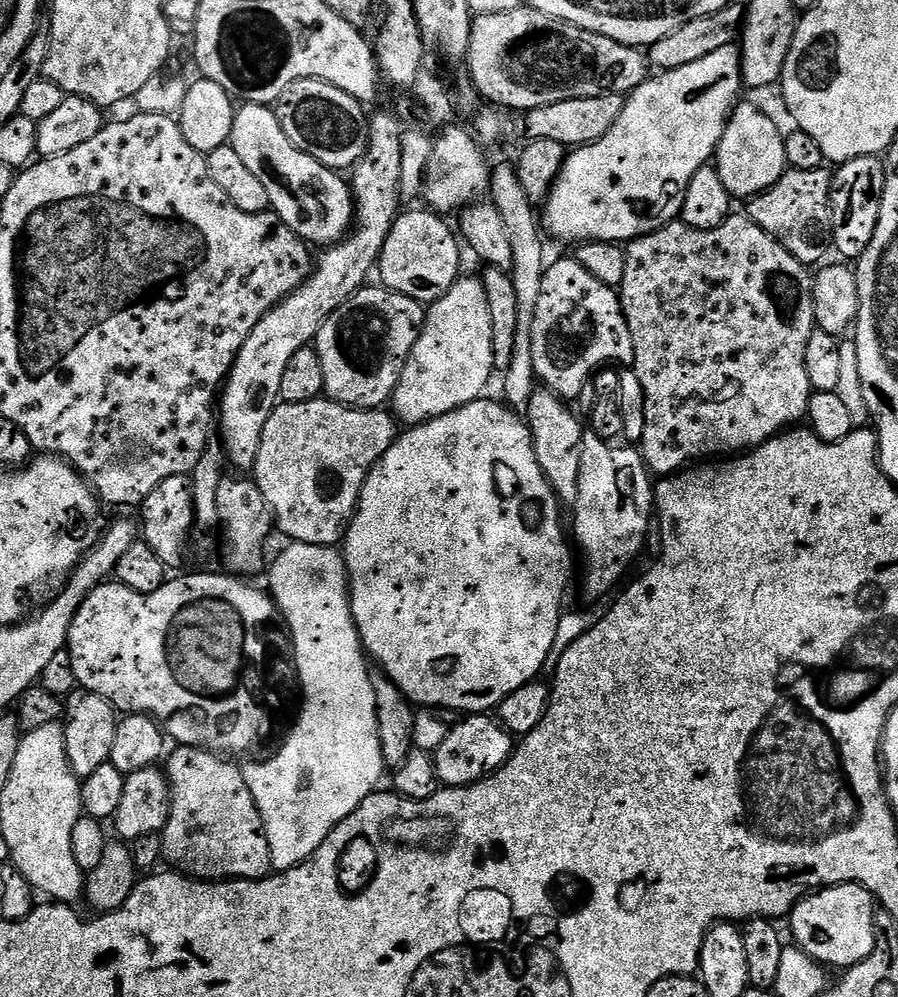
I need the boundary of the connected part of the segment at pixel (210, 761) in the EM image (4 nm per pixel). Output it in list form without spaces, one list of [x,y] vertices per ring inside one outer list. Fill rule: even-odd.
[[[180,746],[175,749],[177,752],[167,757],[166,771],[168,773],[168,782],[172,786],[172,809],[170,818],[166,822],[162,839],[164,841],[164,860],[167,861],[175,871],[190,876],[198,880],[207,880],[209,882],[219,882],[221,880],[262,880],[273,871],[272,859],[270,858],[270,846],[264,833],[264,823],[260,817],[258,806],[254,802],[254,794],[250,794],[250,786],[246,786],[246,778],[238,763],[231,764],[231,759],[217,754],[215,751],[207,748],[197,748],[195,746]]]

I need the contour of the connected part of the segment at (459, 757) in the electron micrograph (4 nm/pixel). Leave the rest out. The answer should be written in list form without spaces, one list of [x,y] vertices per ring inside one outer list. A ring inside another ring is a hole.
[[[432,710],[417,711],[414,744],[423,752],[434,754],[436,779],[441,785],[467,788],[497,772],[512,756],[514,737],[499,719],[488,714],[468,714],[457,719],[457,724],[448,725],[440,716],[443,715]]]

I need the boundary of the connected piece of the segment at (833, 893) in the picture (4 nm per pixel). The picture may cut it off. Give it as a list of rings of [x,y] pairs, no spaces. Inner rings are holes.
[[[860,884],[821,888],[798,901],[790,913],[795,947],[829,969],[850,969],[874,950],[877,911],[878,904],[872,893]]]

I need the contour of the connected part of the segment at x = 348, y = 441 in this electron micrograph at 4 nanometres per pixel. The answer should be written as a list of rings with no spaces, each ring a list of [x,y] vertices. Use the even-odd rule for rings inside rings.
[[[327,398],[277,404],[266,422],[266,430],[262,430],[262,446],[258,446],[254,469],[256,485],[272,507],[275,527],[279,531],[281,528],[289,536],[287,539],[297,544],[327,548],[339,545],[344,539],[346,525],[356,512],[362,486],[370,470],[376,467],[380,456],[390,450],[397,435],[397,421],[388,410],[349,408],[346,404],[338,404]]]

